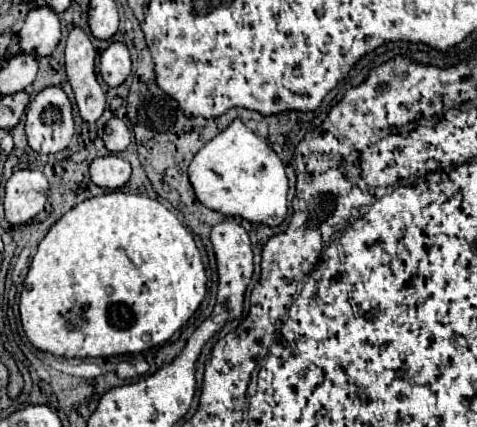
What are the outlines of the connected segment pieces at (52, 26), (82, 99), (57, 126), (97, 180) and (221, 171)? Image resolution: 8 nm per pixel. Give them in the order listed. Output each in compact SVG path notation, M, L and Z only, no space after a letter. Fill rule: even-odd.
M37 7L29 11L19 31L21 51L37 57L51 55L61 39L61 21L51 7Z
M73 27L65 45L65 69L79 115L95 123L105 111L105 93L95 77L95 47L81 27Z
M45 87L43 91L35 95L25 115L25 133L27 133L27 141L31 149L35 149L37 153L45 153L45 155L59 153L69 145L75 133L75 121L73 121L71 101L61 87Z
M117 155L95 159L89 165L89 171L91 171L91 181L97 187L111 189L111 191L125 187L131 179L131 165Z
M235 119L225 131L213 137L191 161L189 181L197 199L223 215L243 217L253 223L277 227L287 215L287 175L281 159L269 143Z

